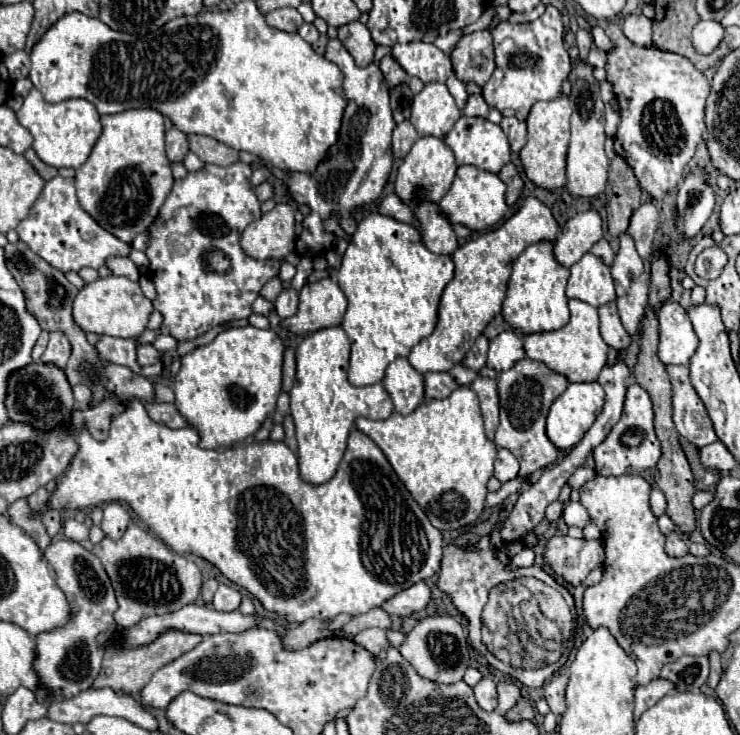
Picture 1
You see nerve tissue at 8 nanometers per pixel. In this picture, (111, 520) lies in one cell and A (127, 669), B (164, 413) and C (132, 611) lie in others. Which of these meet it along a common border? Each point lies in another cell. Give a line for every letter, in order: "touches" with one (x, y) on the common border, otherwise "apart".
A: apart
B: apart
C: touches (122, 534)

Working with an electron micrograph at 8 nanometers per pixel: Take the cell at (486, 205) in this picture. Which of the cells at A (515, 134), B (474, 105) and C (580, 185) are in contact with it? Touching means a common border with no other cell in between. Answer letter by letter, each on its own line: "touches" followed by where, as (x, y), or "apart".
A: apart
B: apart
C: apart

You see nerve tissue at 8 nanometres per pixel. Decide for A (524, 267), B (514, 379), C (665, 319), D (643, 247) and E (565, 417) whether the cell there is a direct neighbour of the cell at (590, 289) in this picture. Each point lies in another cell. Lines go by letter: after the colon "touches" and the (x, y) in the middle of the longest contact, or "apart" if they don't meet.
A: touches (566, 284)
B: apart
C: apart
D: apart
E: apart

